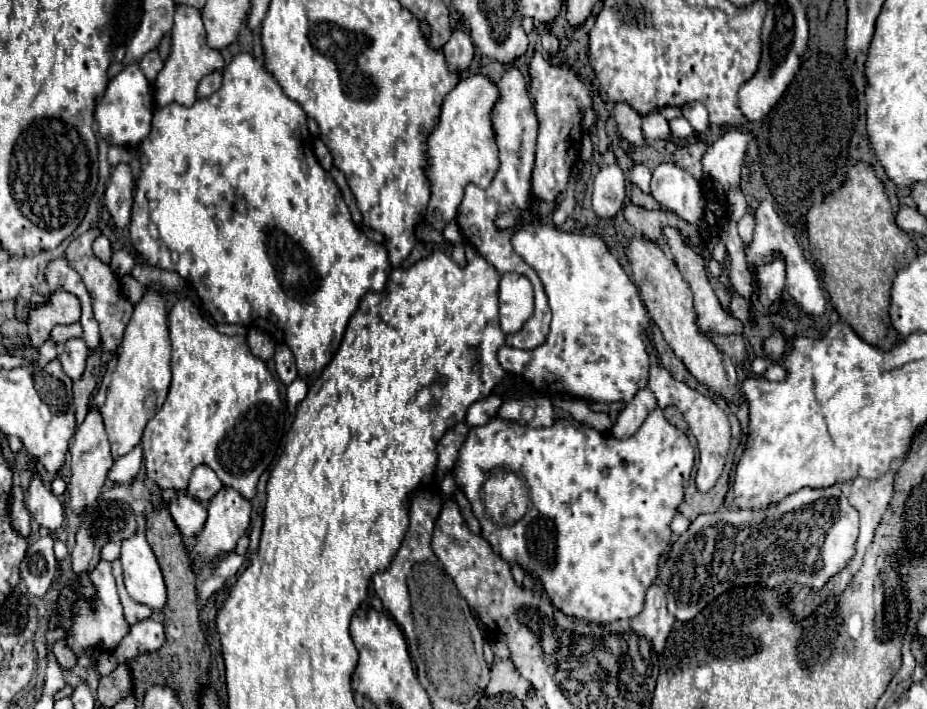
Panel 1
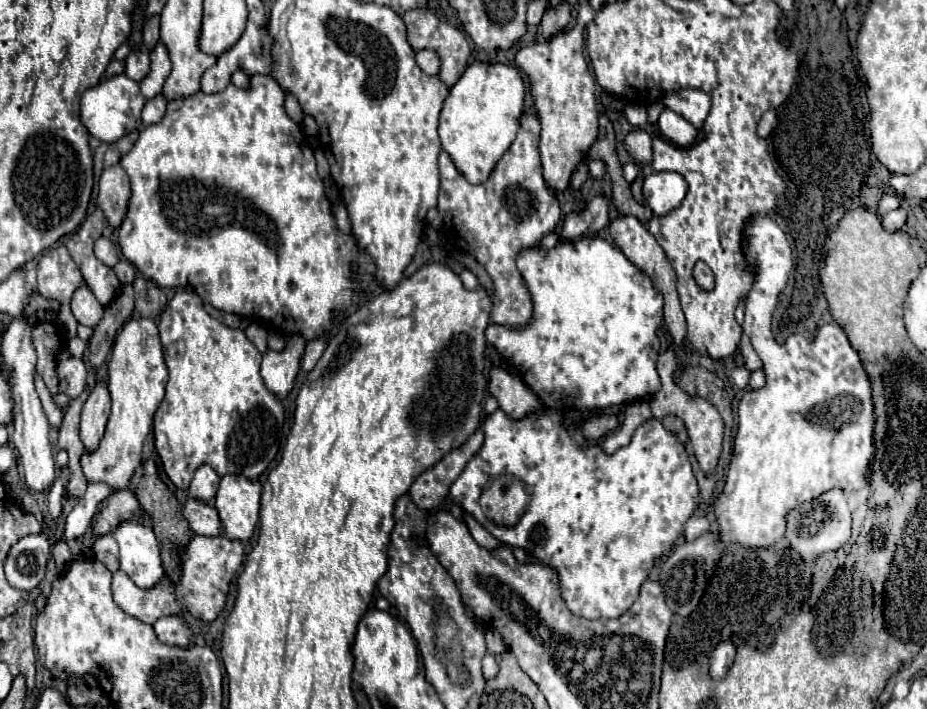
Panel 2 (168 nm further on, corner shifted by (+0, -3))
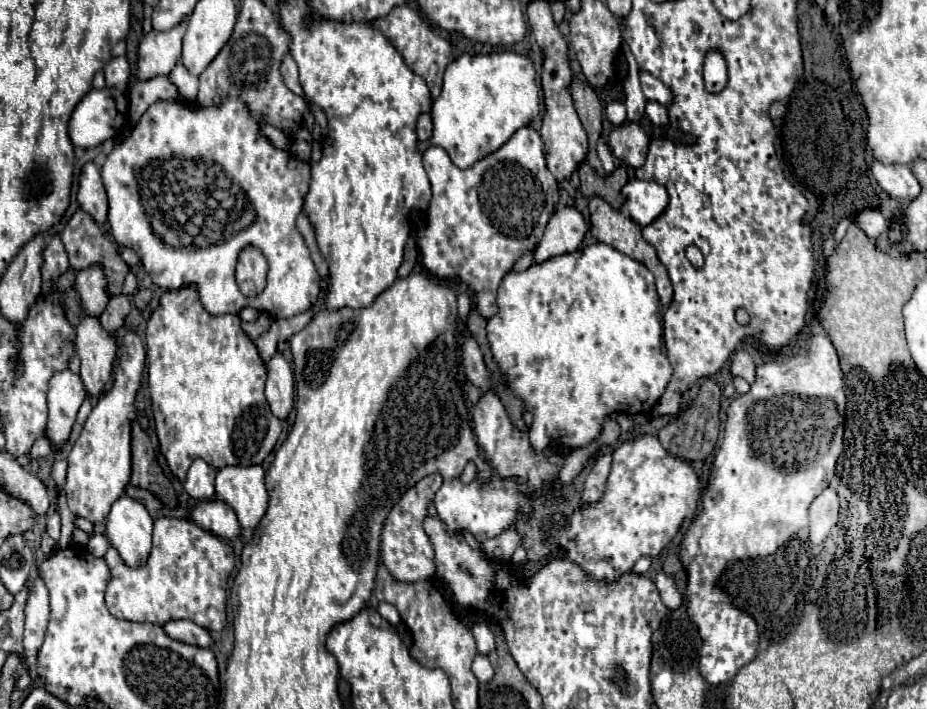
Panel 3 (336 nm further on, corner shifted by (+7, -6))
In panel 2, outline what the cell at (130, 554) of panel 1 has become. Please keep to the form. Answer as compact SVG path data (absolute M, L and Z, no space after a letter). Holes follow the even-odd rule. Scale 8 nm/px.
M119 523L113 537L121 549L121 569L139 587L153 587L163 577L161 549L153 529L139 523Z

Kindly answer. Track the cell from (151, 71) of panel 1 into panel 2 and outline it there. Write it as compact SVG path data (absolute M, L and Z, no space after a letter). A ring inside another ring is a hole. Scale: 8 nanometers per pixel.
M133 51L125 59L125 75L141 81L149 73L149 55L145 51Z

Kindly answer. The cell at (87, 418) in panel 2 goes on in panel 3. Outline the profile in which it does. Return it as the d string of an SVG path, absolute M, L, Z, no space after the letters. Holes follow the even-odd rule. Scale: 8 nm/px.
M84 318L76 332L76 352L82 360L80 378L90 400L96 402L110 380L116 342L112 334L100 326L98 318Z

